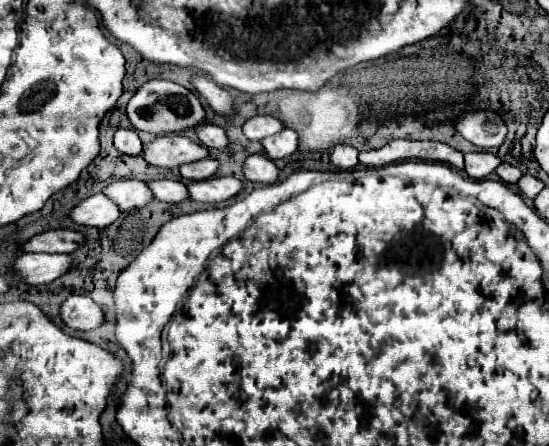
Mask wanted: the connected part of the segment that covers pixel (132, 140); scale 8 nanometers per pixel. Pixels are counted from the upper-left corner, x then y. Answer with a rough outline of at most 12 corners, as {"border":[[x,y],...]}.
{"border":[[116,130],[114,146],[128,156],[142,154],[134,130]]}

